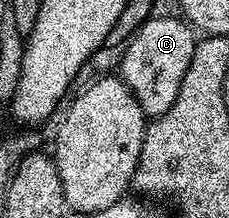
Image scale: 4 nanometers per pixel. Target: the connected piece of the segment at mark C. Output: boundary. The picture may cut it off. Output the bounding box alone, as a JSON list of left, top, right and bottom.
[120,16,196,119]

